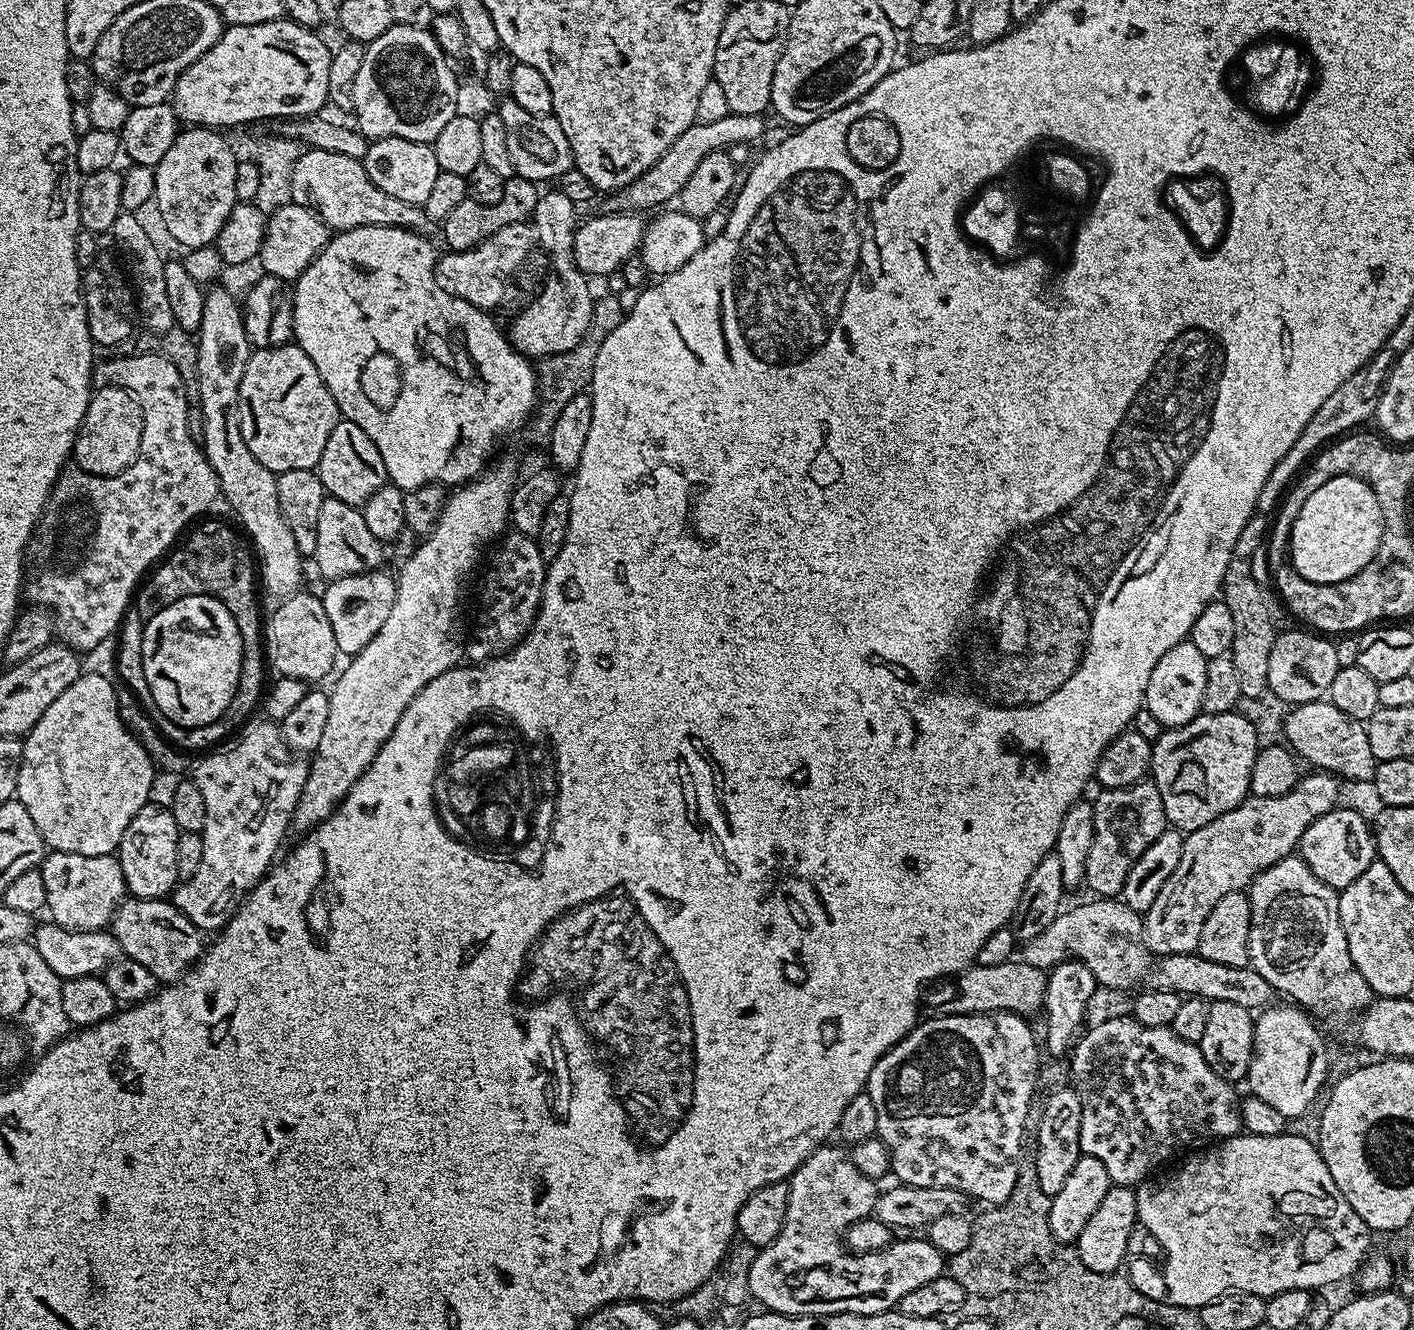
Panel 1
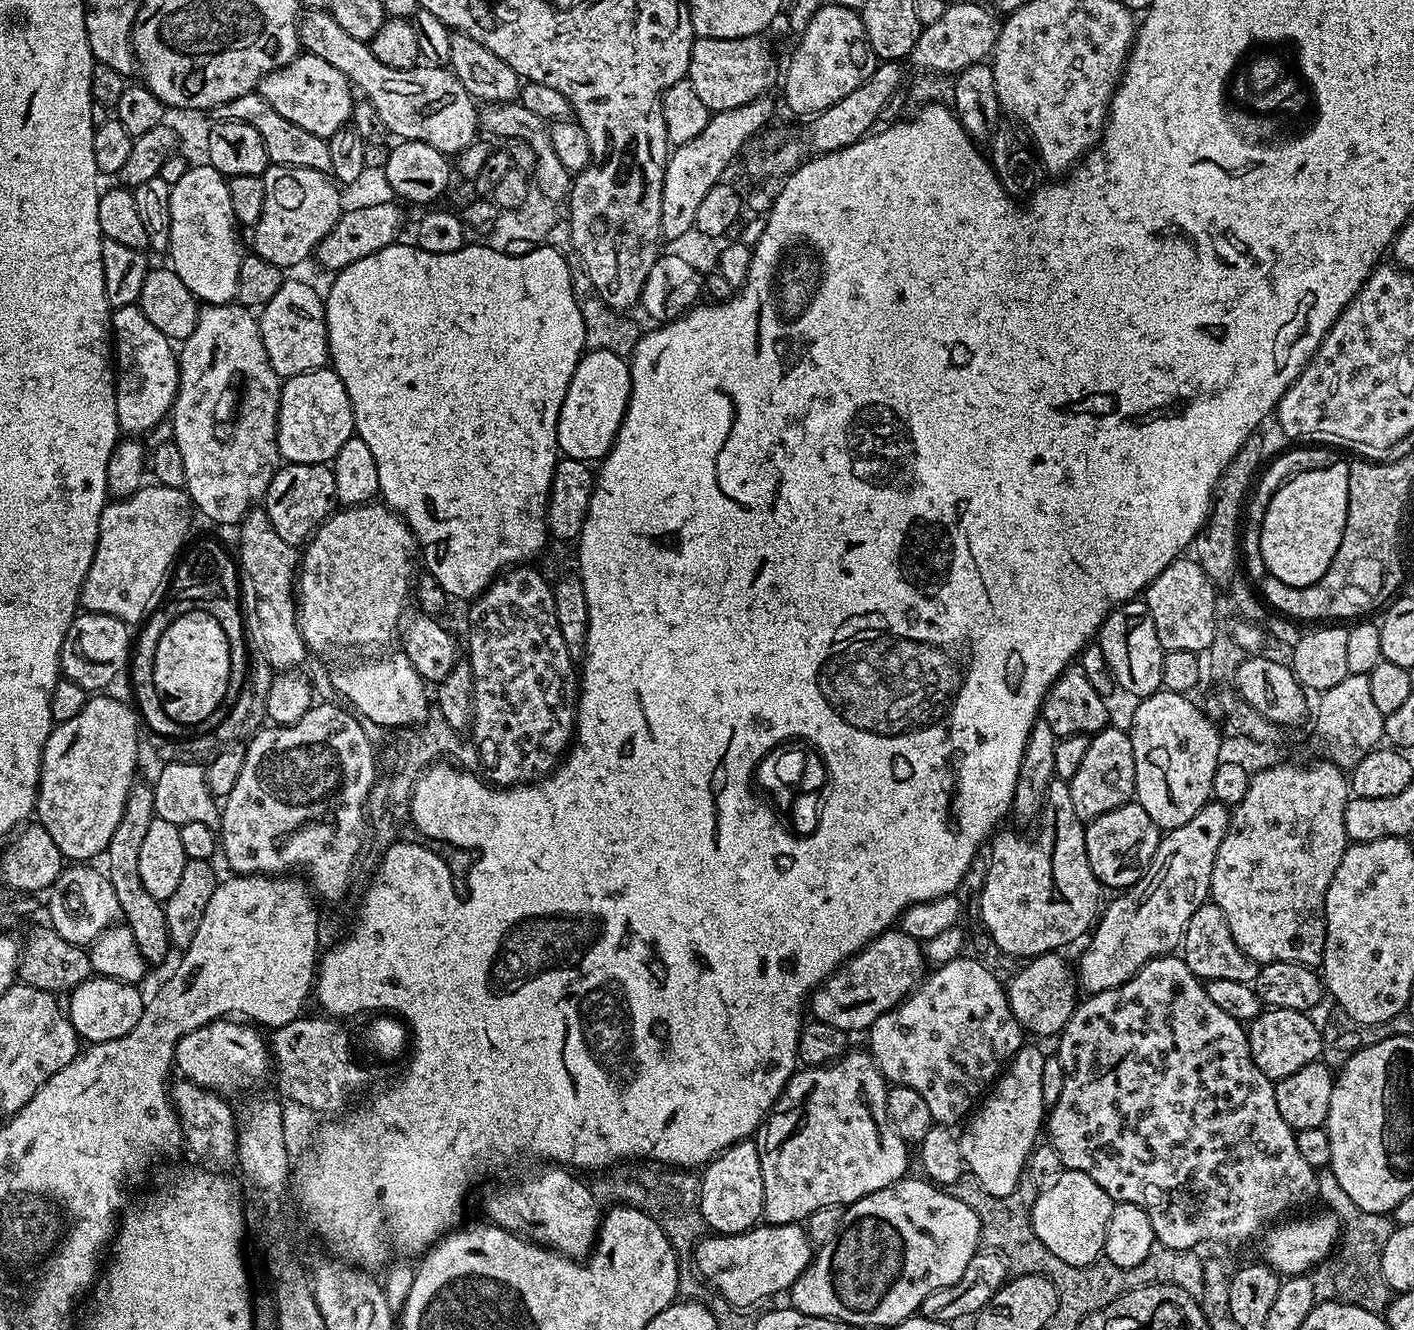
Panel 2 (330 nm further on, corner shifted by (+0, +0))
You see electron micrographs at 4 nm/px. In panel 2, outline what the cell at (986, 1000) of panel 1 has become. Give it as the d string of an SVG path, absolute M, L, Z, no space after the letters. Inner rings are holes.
M899 930L883 932L881 936L873 938L861 952L848 957L827 980L811 993L810 1012L813 1012L811 1015L815 1019L826 1022L826 1026L838 1026L838 1030L843 1032L855 1034L861 1031L860 1033L863 1033L871 1028L872 1023L878 1018L882 1018L882 1014L886 1014L891 1008L895 1008L897 1004L911 996L925 975L926 961L921 941L910 938L905 932Z

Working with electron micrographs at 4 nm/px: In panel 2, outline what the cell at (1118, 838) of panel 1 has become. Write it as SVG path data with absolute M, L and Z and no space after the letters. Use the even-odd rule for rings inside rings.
M1109 726L1089 739L1082 766L1078 766L1074 778L1067 781L1074 814L1078 814L1080 820L1087 822L1110 810L1118 810L1118 806L1133 803L1136 794L1133 754L1132 737L1125 730Z

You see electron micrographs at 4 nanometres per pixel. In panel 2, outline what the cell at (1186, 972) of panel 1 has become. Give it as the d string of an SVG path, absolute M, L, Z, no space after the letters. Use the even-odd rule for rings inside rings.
M1047 952L1045 956L1033 956L1027 961L1025 968L1020 968L1012 976L1012 981L1007 981L1006 991L1008 994L1008 1005L1025 1033L1033 1037L1040 1035L1054 1035L1061 1033L1066 1022L1074 1014L1078 1003L1078 980L1074 975L1074 968L1063 960L1060 952Z

